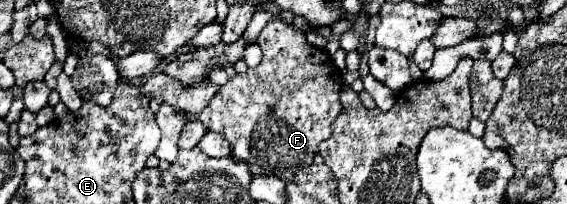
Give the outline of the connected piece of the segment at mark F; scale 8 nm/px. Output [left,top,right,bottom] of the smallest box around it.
[186,20,342,182]

